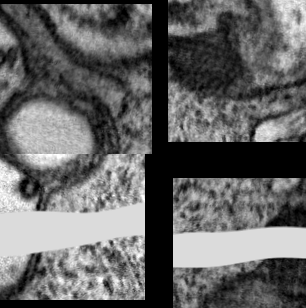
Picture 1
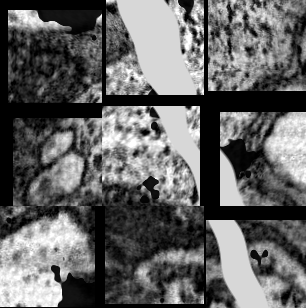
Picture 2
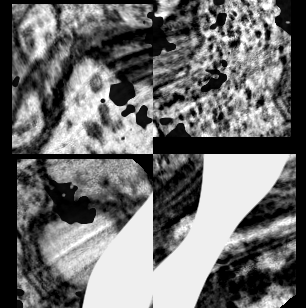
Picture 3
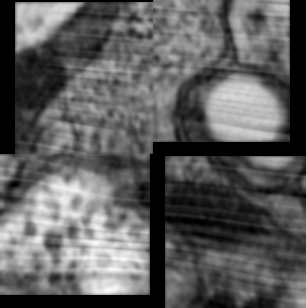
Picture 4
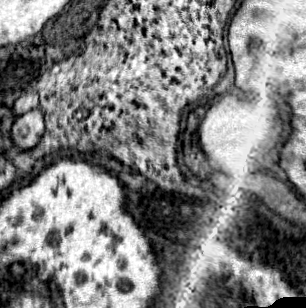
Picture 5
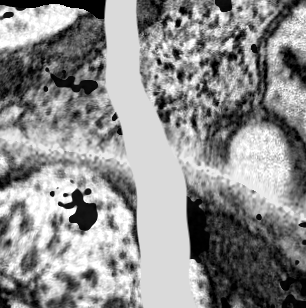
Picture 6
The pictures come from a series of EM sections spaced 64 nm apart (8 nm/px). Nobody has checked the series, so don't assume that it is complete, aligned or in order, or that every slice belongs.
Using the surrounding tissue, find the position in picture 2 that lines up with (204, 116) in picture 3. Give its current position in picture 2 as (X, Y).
(111, 131)

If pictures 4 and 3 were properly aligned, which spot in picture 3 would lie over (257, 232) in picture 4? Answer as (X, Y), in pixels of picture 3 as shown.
(289, 214)

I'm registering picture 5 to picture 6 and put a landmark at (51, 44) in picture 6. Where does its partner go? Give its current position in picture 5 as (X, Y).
(53, 28)

